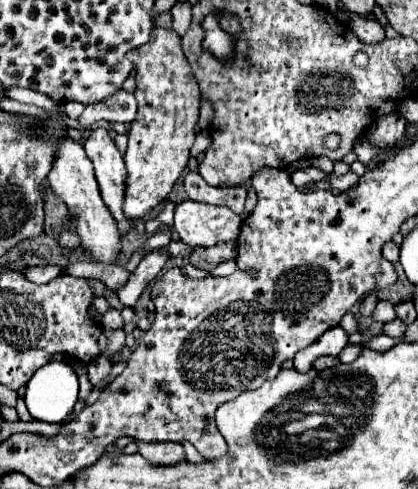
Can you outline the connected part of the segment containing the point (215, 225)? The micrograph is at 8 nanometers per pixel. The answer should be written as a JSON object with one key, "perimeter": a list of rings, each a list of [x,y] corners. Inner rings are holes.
{"perimeter":[[[198,201],[176,205],[174,229],[190,247],[212,247],[222,241],[236,241],[242,217],[228,207],[212,207]]]}

